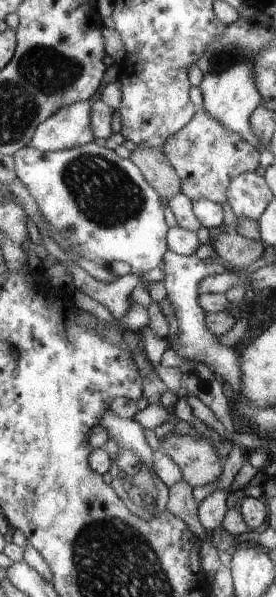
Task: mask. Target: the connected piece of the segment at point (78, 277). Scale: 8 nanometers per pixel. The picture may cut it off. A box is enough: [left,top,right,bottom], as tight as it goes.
[61,260,150,320]

